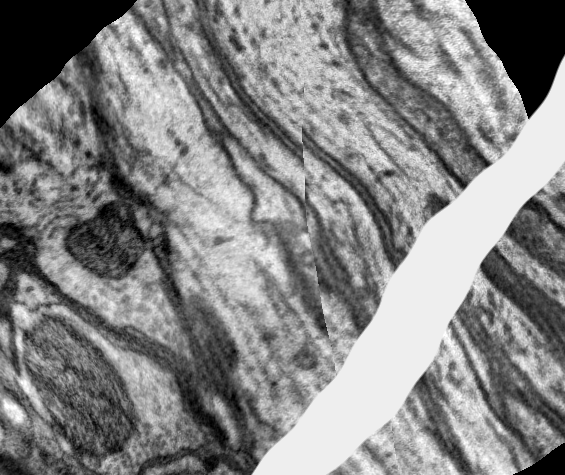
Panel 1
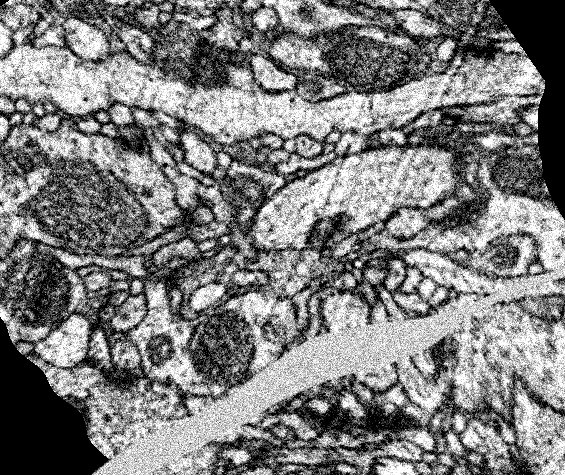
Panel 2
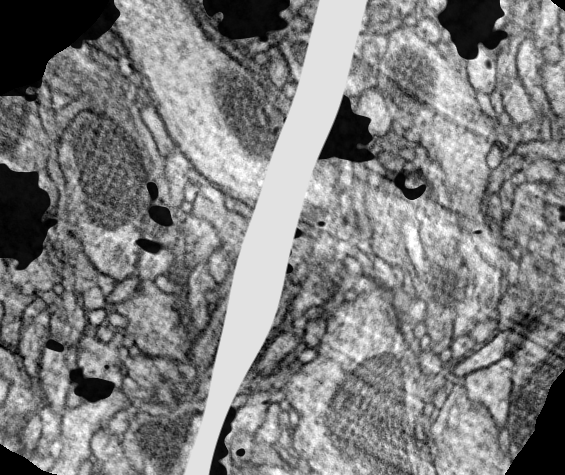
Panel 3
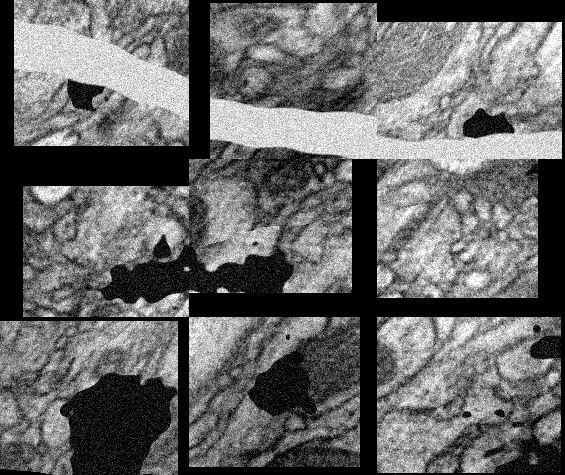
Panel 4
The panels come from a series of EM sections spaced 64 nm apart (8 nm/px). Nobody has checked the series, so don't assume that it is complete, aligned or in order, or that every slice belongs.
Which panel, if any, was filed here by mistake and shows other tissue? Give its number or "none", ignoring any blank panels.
1

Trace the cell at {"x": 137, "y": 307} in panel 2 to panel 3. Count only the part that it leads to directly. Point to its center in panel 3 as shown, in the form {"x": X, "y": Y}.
{"x": 483, "y": 330}

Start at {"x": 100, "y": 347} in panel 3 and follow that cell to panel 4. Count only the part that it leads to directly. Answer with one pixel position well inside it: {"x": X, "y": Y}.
{"x": 499, "y": 256}

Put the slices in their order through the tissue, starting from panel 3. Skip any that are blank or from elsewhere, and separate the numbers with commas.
3, 4, 2

